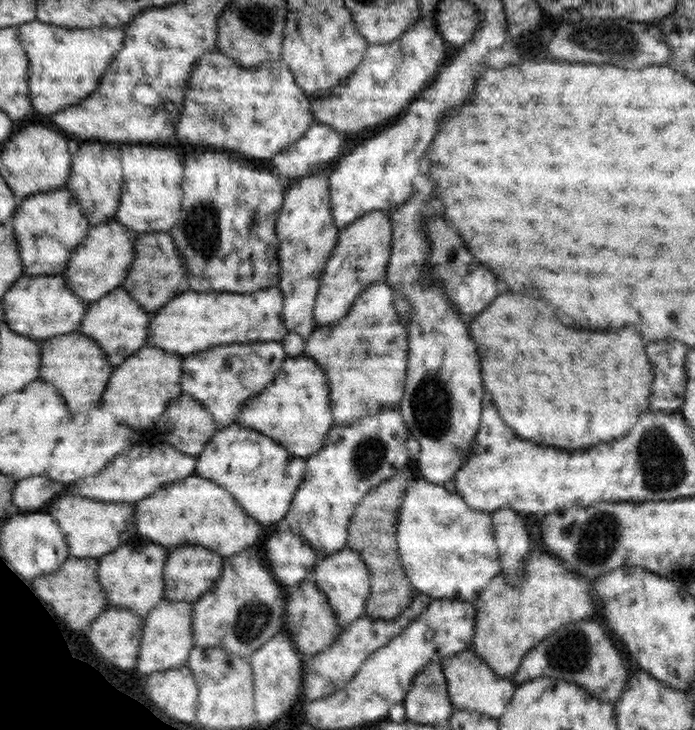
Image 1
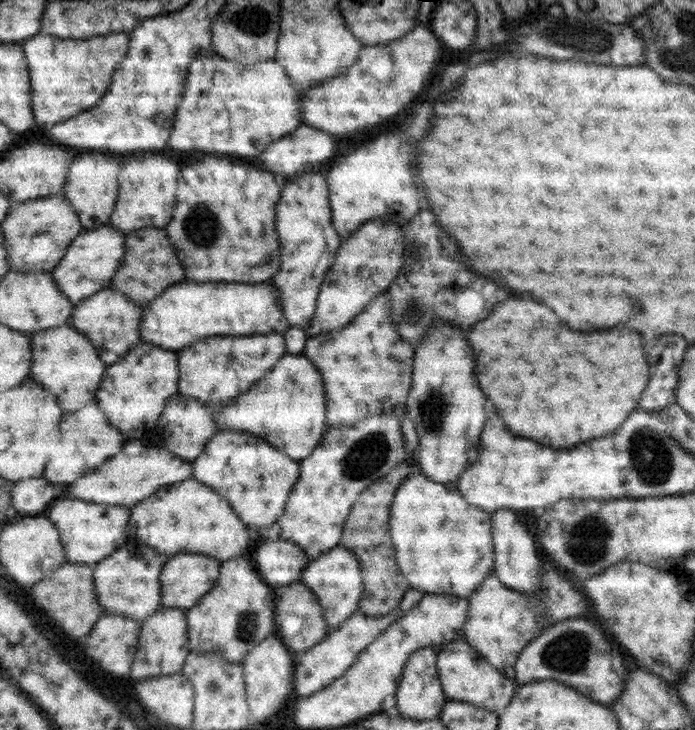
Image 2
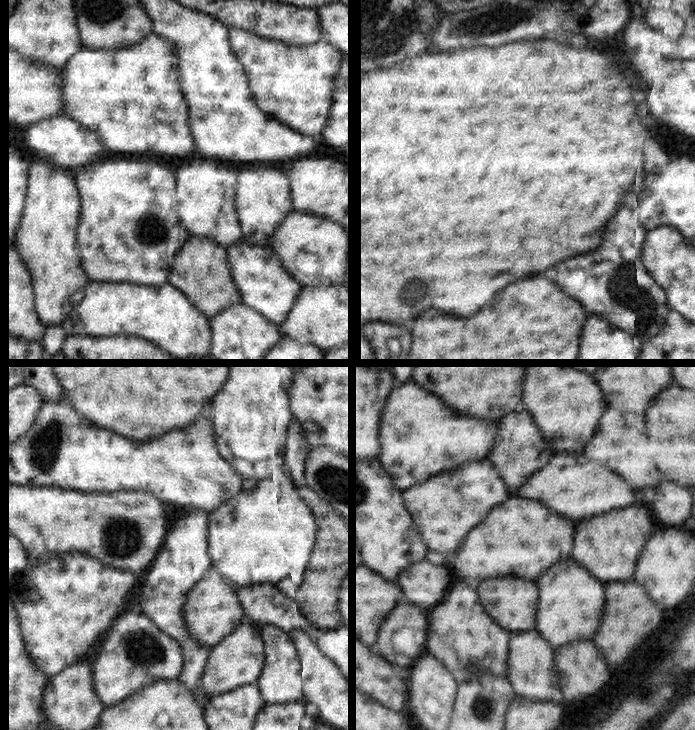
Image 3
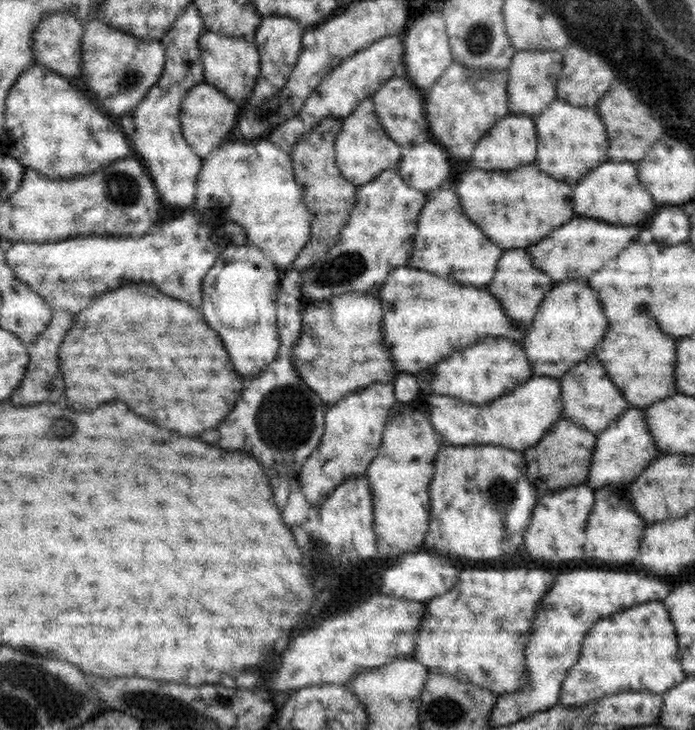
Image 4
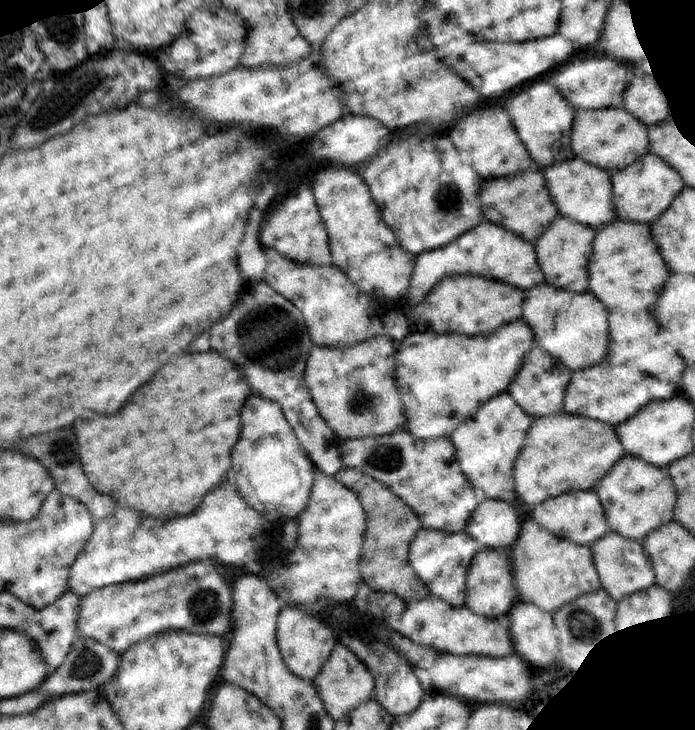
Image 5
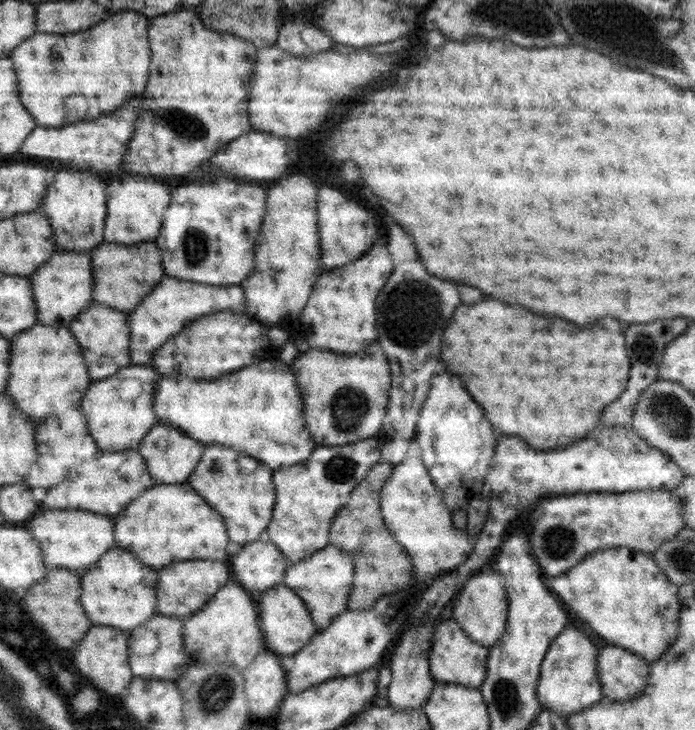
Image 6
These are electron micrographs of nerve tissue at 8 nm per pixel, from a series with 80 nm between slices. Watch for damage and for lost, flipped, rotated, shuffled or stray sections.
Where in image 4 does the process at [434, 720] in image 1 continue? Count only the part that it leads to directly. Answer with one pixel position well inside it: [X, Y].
[279, 41]

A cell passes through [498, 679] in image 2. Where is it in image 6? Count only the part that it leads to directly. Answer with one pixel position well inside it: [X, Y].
[454, 659]

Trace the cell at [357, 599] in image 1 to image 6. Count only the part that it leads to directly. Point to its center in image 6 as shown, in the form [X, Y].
[322, 583]

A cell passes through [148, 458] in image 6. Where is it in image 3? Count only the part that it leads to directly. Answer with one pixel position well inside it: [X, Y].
[518, 451]

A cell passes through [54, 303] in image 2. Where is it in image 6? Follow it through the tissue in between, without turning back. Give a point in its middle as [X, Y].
[4, 304]

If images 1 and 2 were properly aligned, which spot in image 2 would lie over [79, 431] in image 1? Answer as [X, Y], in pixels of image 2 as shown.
[80, 429]

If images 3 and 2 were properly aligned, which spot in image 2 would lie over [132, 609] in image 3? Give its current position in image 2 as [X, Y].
[574, 613]

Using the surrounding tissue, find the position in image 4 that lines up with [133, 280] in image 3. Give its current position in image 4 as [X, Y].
[482, 450]

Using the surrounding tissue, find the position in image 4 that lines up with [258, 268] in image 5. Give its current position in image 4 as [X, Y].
[299, 487]

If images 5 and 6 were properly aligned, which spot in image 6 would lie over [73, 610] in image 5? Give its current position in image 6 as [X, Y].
[689, 501]

